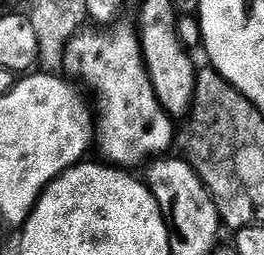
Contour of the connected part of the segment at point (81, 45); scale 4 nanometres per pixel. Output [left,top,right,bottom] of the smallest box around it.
[65,25,176,168]

